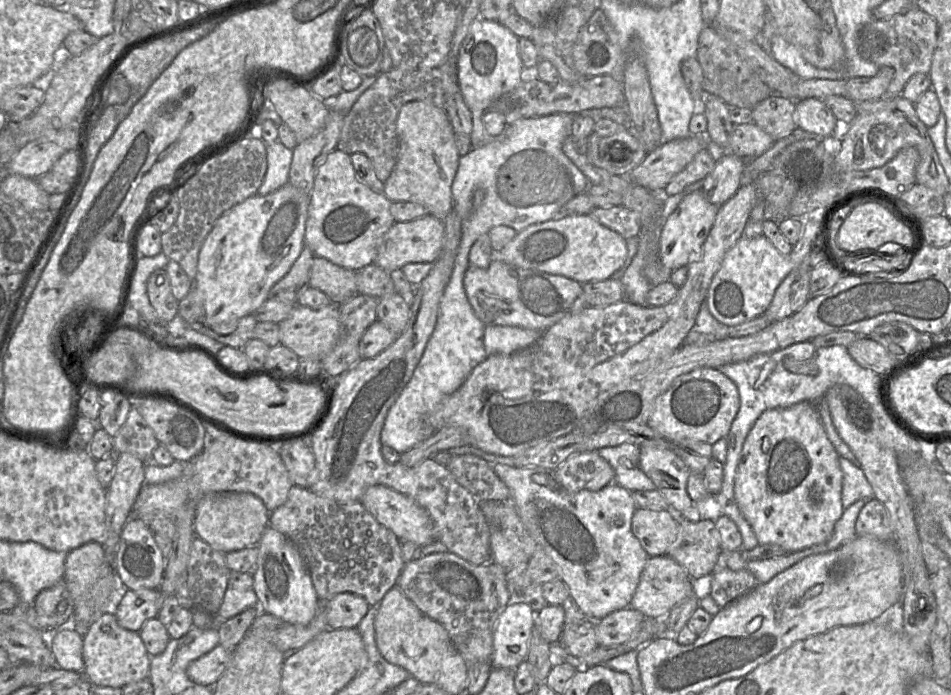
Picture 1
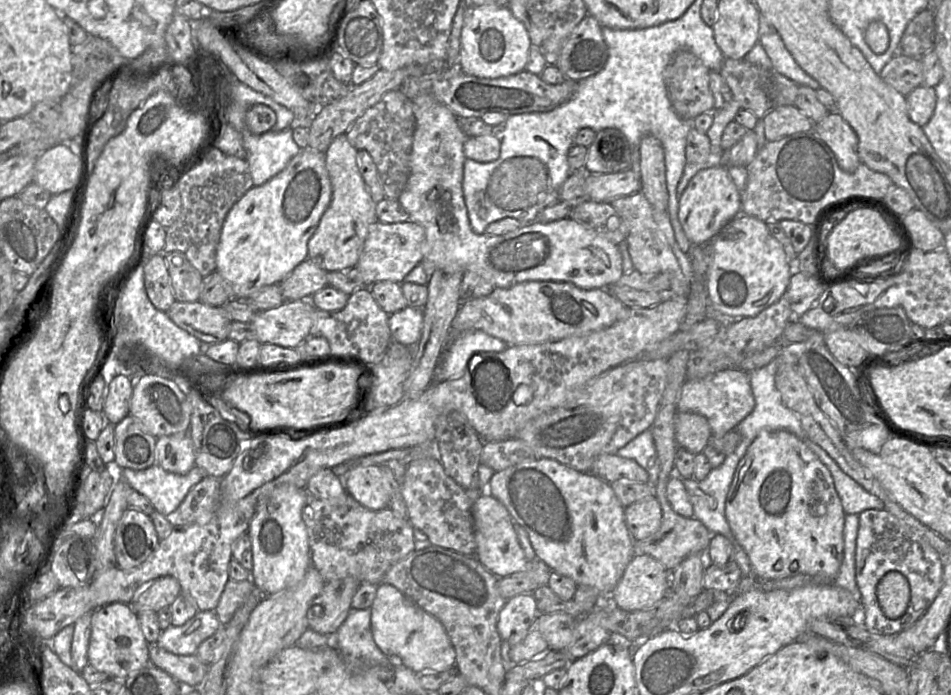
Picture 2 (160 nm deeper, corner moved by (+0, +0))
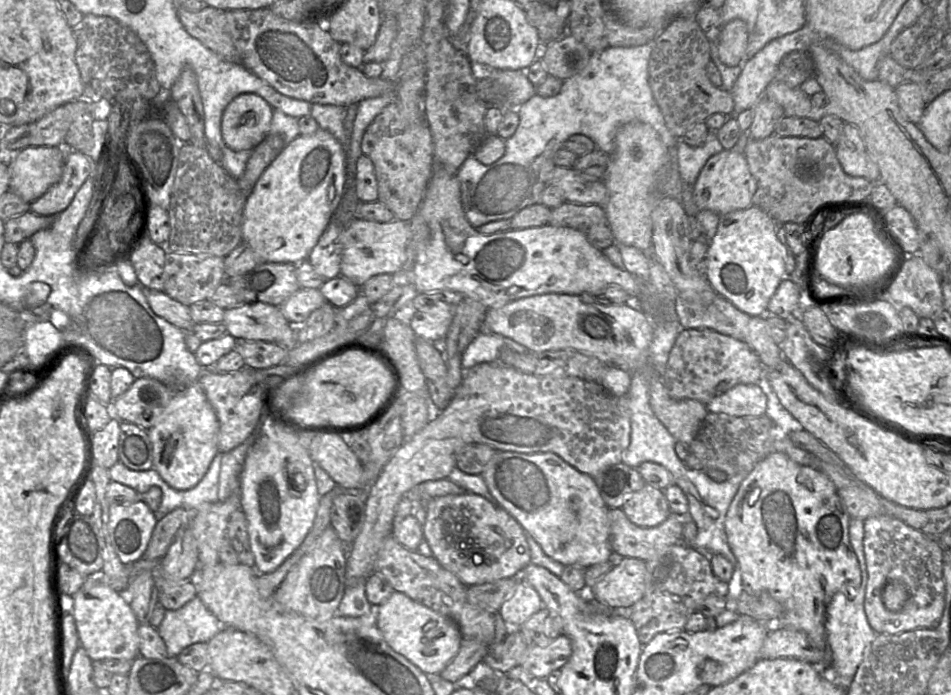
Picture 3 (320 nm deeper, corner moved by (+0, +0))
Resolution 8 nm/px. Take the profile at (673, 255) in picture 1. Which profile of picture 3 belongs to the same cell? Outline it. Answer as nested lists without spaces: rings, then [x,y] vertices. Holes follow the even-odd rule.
[[[733,148],[723,149],[711,156],[692,186],[696,206],[700,210],[711,210],[719,215],[751,206],[756,189],[757,182],[749,170],[744,153]]]

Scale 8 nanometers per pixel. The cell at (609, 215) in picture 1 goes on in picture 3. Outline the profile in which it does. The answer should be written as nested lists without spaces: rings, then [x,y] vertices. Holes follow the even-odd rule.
[[[565,202],[551,209],[548,224],[581,231],[601,251],[616,243],[604,207],[600,205]]]

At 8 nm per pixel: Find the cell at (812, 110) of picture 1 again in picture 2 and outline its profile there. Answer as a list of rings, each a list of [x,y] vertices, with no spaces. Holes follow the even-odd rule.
[[[828,113],[814,123],[813,131],[832,149],[844,171],[854,172],[861,164],[858,136],[840,114]]]

